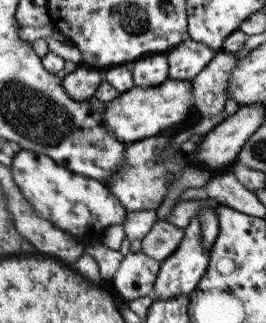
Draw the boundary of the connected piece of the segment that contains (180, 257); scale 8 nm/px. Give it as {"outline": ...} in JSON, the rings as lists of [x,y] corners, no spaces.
{"outline":[[[197,214],[186,226],[178,249],[160,262],[153,298],[162,301],[193,292],[207,271],[210,255],[202,243]]]}

